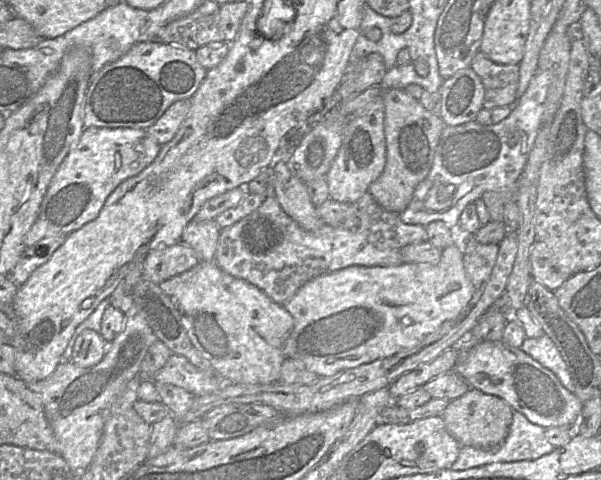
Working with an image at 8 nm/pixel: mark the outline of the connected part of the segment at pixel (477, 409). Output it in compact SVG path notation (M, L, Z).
M471 388L463 396L450 401L441 417L447 432L461 447L471 446L484 451L496 451L509 434L513 409L499 397Z

